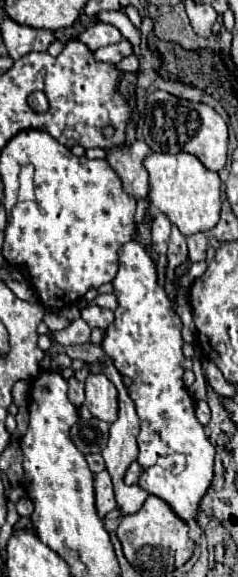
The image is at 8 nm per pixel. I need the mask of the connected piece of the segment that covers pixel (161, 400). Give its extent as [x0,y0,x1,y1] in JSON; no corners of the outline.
[103,239,215,523]

